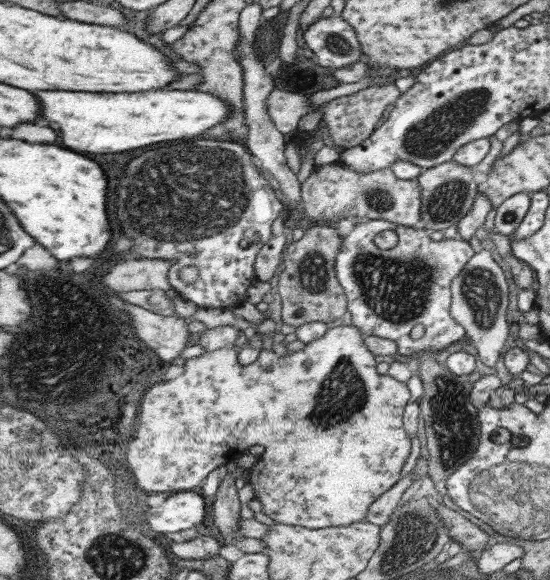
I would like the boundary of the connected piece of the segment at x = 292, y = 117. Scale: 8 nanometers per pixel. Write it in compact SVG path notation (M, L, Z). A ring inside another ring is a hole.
M274 88L267 96L266 108L271 121L284 134L295 130L297 121L318 107L311 106L307 96Z

